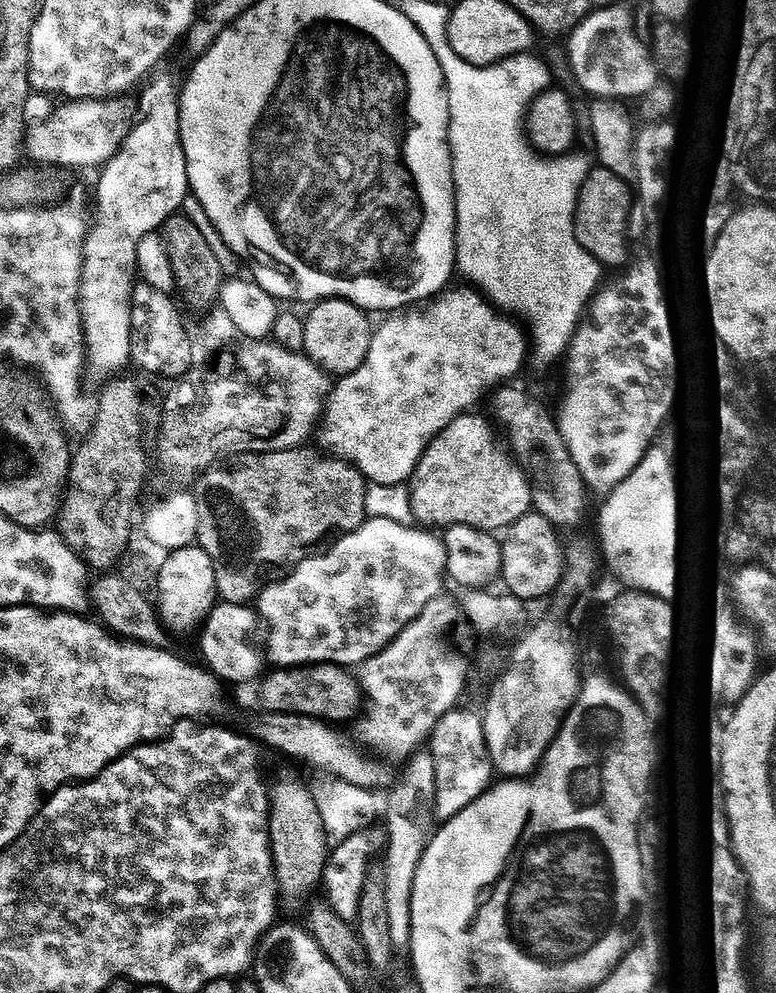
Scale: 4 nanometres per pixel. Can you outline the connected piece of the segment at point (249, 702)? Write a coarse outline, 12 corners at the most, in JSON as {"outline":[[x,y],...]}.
{"outline":[[280,666],[235,685],[245,713],[348,720],[355,683]]}

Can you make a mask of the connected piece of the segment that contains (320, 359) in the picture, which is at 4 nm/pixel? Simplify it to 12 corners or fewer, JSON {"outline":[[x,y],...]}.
{"outline":[[321,298],[300,328],[303,355],[353,372],[368,349],[365,309]]}

